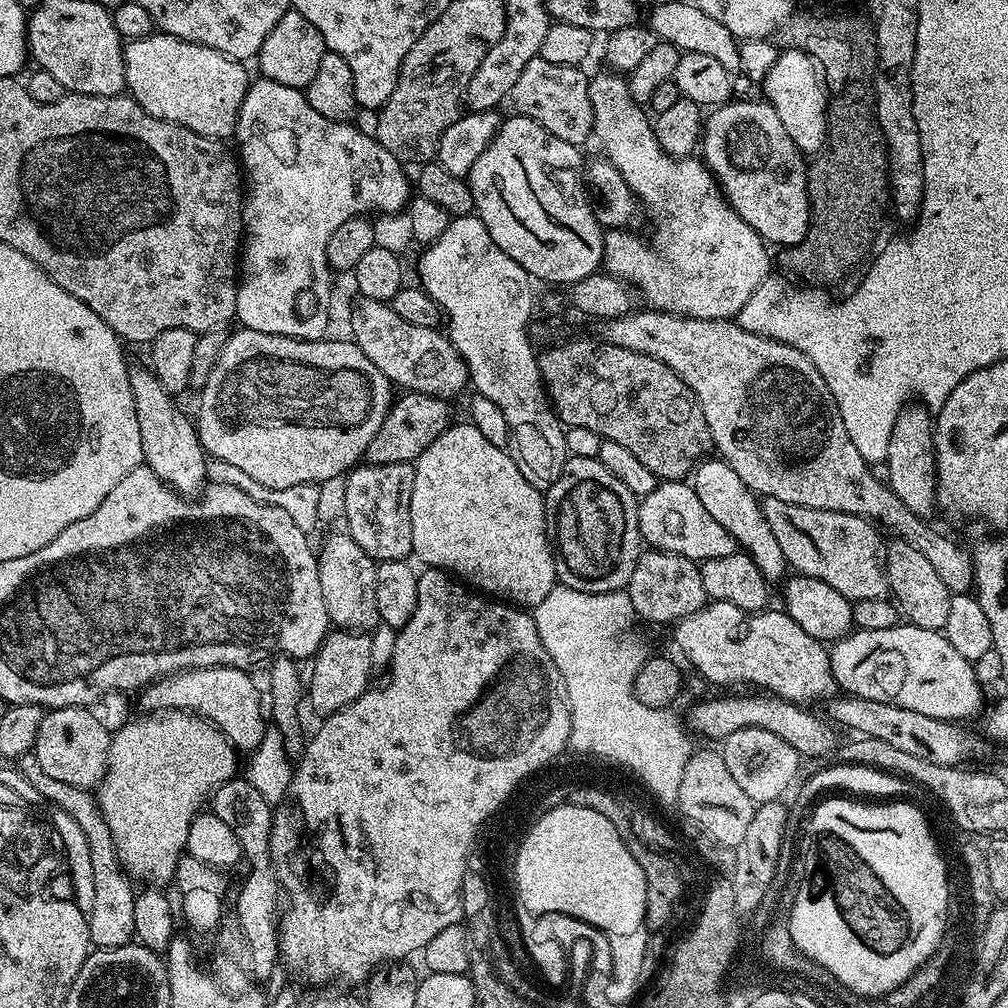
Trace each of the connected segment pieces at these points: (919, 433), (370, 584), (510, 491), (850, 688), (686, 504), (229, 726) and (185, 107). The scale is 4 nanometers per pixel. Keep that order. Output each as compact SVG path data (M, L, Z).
M912 402L898 414L894 430L890 432L890 446L886 446L886 458L883 467L888 467L886 483L894 490L898 498L914 514L928 518L931 512L937 511L936 503L936 454L933 440L934 416L923 403Z
M347 530L332 532L318 548L320 581L322 582L322 598L326 602L328 619L337 629L349 632L371 633L375 624L381 623L378 614L378 590L376 589L377 561L371 560L354 542Z
M470 422L464 424L453 423L427 446L425 452L414 461L414 490L410 498L410 522L412 523L412 551L415 559L421 560L421 565L430 568L441 568L442 571L459 578L465 585L479 590L492 598L499 598L504 602L511 602L525 610L534 610L550 594L552 588L557 587L556 558L552 541L548 539L548 523L544 513L544 492L530 486L526 478L522 478L522 470L514 466L512 456L507 450L493 446L484 435Z
M907 622L890 626L890 630L856 628L831 645L830 666L841 693L890 702L939 720L967 721L967 716L981 711L980 703L984 700L973 661L962 658L946 642L943 631L922 630L922 626Z
M665 480L642 497L638 504L640 539L649 549L658 552L673 552L697 562L710 558L723 558L738 551L733 536L718 526L718 521L702 506L691 483L684 480Z
M189 668L174 672L170 676L153 680L143 689L139 693L140 704L145 713L159 712L165 708L195 712L215 724L233 748L251 754L262 742L266 729L266 712L260 709L260 692L248 675L243 668Z
M156 30L151 36L130 40L124 44L124 65L126 66L126 92L133 100L154 118L174 122L194 130L194 134L209 136L211 140L227 141L236 131L236 119L242 102L248 99L250 85L248 72L239 60L232 60L210 46L186 42L182 38L167 36Z

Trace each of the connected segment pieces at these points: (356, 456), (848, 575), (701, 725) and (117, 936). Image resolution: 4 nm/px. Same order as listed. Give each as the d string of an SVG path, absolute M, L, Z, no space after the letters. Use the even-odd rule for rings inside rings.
M243 326L237 327L237 329L236 333L232 332L227 337L225 348L221 351L217 364L213 366L209 380L198 392L200 409L197 410L196 416L194 415L194 423L205 453L211 459L238 466L239 470L250 474L250 477L254 478L256 482L260 482L262 486L272 488L288 488L297 486L298 483L312 483L320 486L324 484L323 480L332 480L335 476L343 477L349 470L357 467L370 446L371 439L382 426L388 409L394 403L394 393L392 394L394 385L386 378L386 374L382 374L382 370L378 370L378 366L374 366L374 362L370 362L370 358L366 358L366 354L362 354L362 350L357 344L348 338L345 340L331 340L331 338L296 340L292 336L262 334L258 330L250 330Z
M763 497L762 507L766 522L770 522L770 530L774 533L774 538L778 542L778 546L782 546L782 554L784 555L784 563L793 573L801 576L809 576L810 578L818 578L822 582L826 582L826 586L830 586L834 590L838 590L838 594L842 594L850 601L869 600L870 598L885 599L889 595L888 586L888 570L886 567L886 540L883 540L881 529L877 527L873 521L863 520L860 516L854 514L846 514L845 512L835 512L834 510L814 510L810 506L794 506L794 502L782 502L782 498Z
M752 694L756 696L716 696L713 700L700 700L688 712L686 724L697 737L705 736L708 740L723 742L730 734L743 728L770 730L770 734L778 734L782 742L790 742L794 750L802 758L808 756L829 756L838 747L837 729L827 719L819 720L807 707L791 704L771 694Z
M34 752L22 755L16 761L16 767L21 776L32 786L33 790L42 798L48 800L55 808L68 812L74 821L80 825L80 829L88 840L90 857L94 869L95 905L88 915L89 943L101 948L117 948L133 941L134 928L134 900L135 889L131 879L120 865L117 852L114 850L113 836L106 820L102 816L95 795L89 790L72 786L61 779L50 777L38 765L37 756Z

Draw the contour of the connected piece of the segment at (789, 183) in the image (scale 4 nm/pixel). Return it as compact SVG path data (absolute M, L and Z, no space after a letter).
M736 98L729 103L721 104L720 107L713 107L707 113L704 122L702 152L703 148L702 159L704 163L707 164L713 176L718 178L718 183L724 195L728 197L729 206L740 215L742 222L749 224L769 245L775 246L775 244L780 244L779 246L791 246L802 243L806 238L808 227L812 221L812 204L808 201L808 169L806 167L806 160L801 151L796 148L794 142L790 140L789 134L786 134L786 129L782 126L782 121L778 118L778 114L771 104L760 98L758 100L738 100Z

